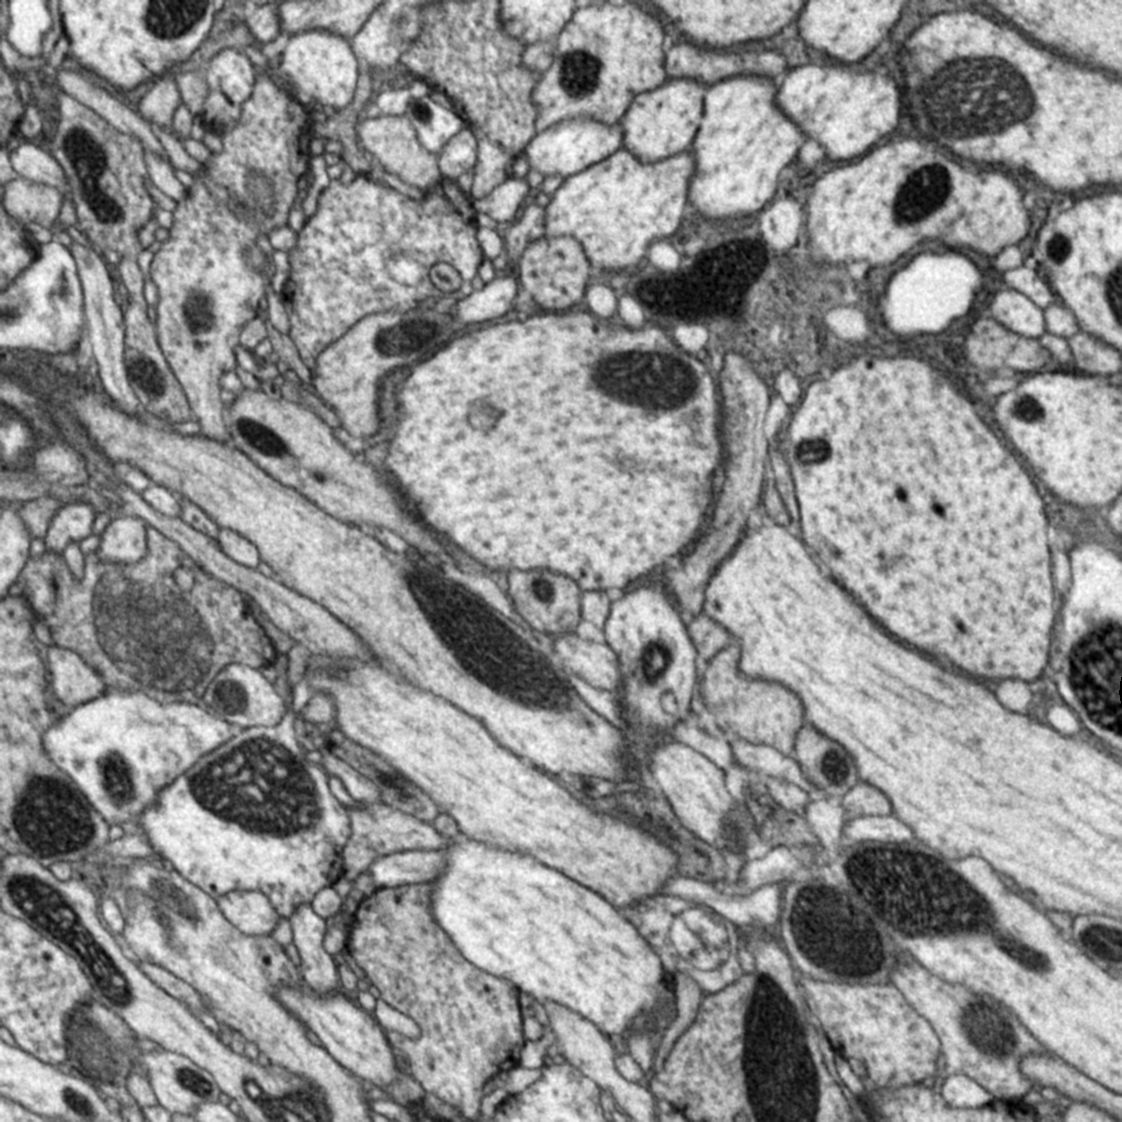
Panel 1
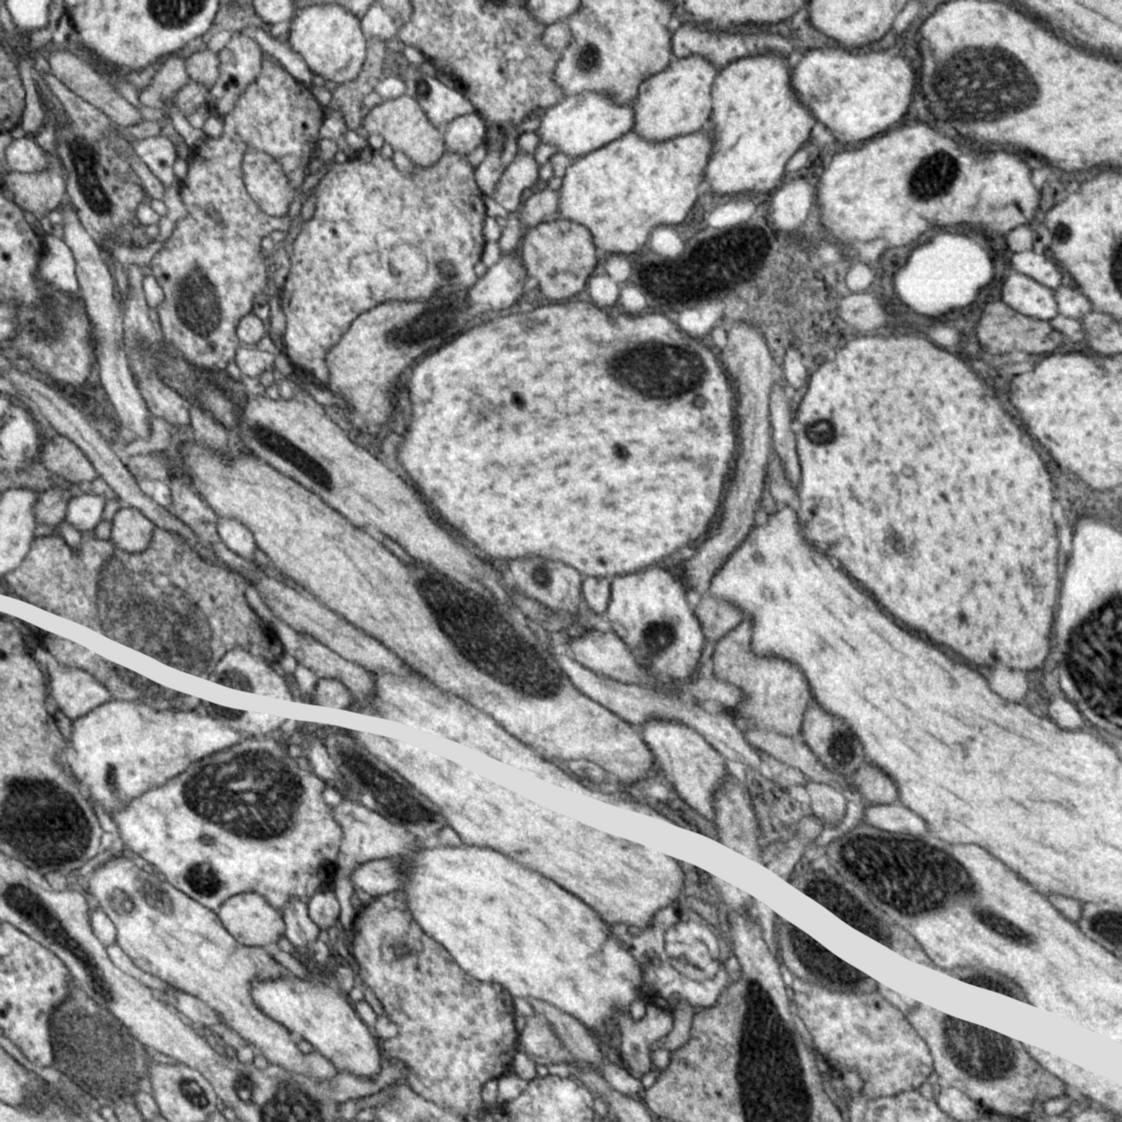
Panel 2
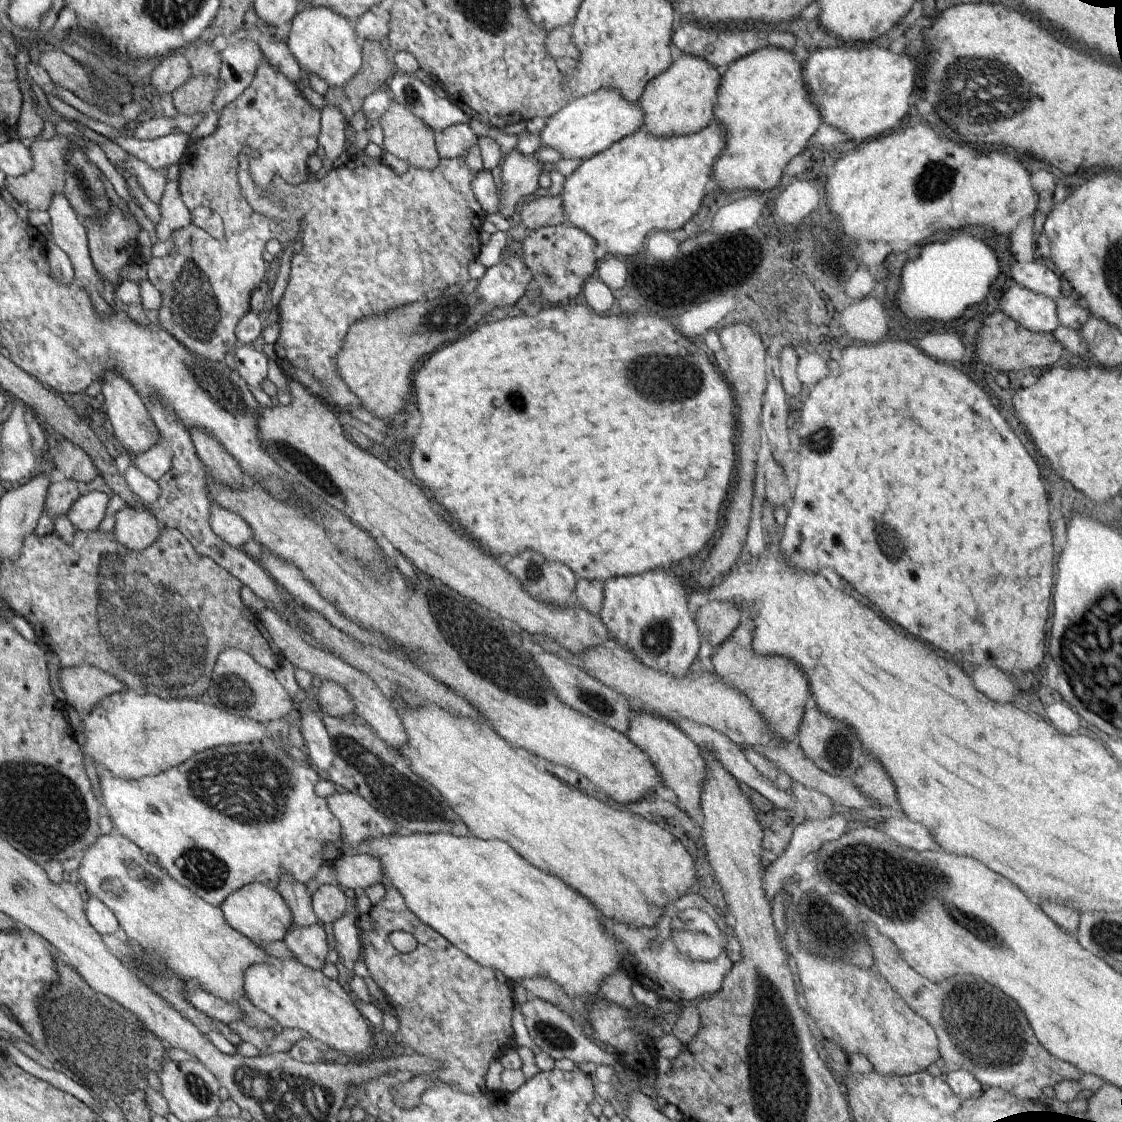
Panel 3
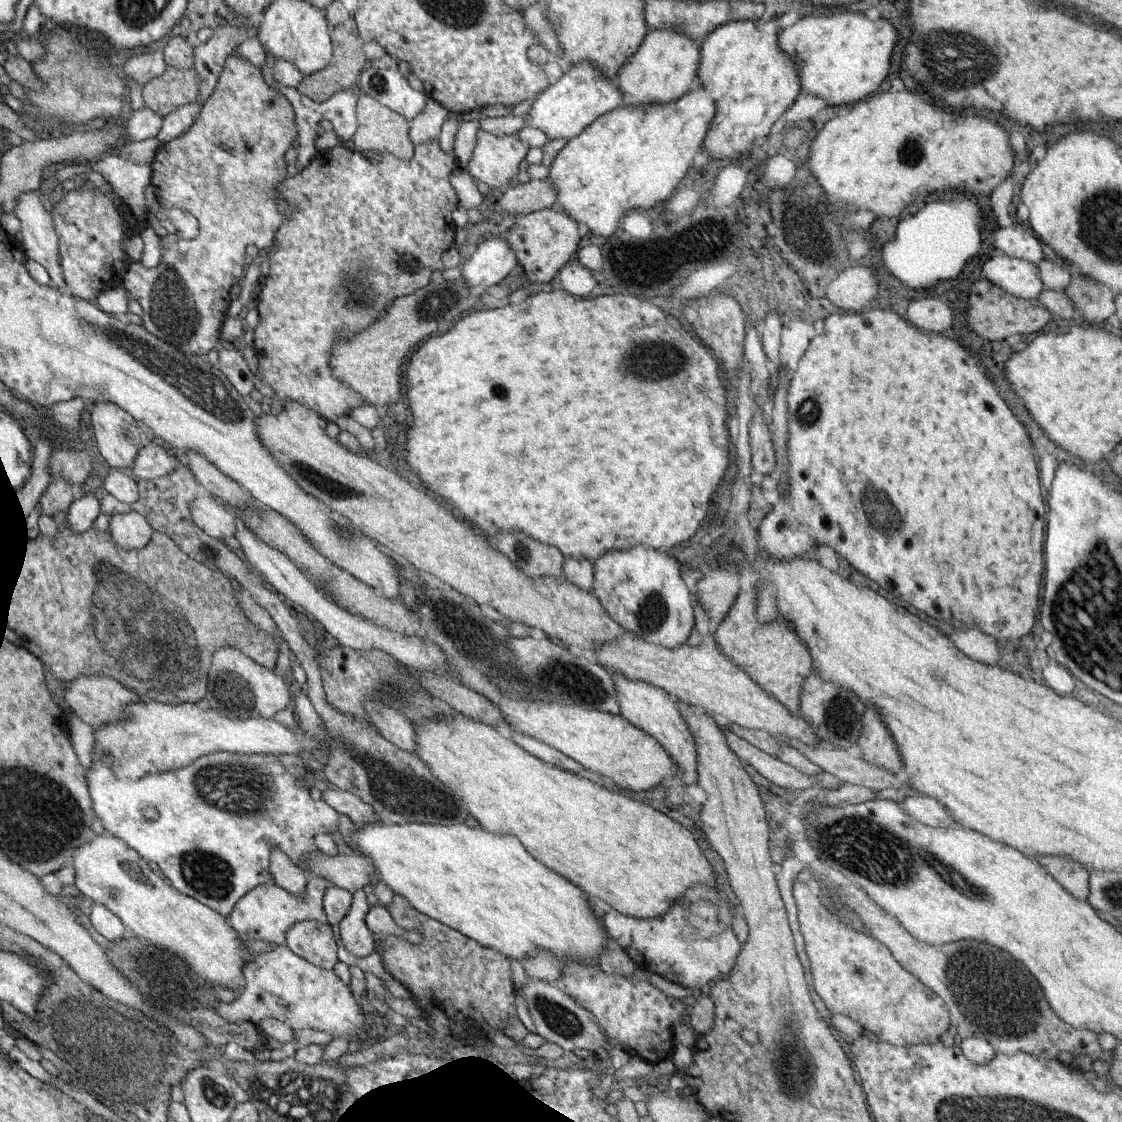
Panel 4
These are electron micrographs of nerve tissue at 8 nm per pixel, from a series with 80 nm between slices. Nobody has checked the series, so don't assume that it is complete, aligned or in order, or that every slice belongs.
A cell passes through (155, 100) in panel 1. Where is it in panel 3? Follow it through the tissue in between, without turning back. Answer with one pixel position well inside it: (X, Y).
(175, 71)

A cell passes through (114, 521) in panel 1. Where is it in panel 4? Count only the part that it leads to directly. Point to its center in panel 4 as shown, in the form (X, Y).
(133, 532)

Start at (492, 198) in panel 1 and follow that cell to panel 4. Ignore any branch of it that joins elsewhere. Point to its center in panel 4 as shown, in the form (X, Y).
(495, 162)

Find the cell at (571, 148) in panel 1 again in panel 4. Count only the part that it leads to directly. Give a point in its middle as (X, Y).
(569, 105)

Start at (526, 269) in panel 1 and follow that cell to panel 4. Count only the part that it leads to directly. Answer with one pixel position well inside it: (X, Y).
(544, 241)

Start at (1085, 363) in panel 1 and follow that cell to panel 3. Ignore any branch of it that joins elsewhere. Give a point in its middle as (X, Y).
(1108, 347)

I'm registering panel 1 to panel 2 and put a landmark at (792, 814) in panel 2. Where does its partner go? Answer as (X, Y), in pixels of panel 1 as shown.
(787, 826)

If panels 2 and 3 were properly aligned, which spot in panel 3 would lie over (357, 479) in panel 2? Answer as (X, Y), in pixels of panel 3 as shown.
(356, 481)

